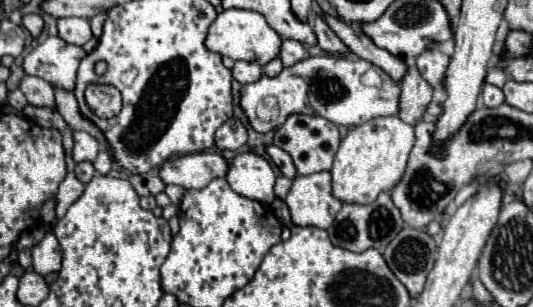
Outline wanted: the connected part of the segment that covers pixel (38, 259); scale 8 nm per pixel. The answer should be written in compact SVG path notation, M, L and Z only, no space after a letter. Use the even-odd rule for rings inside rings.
M47 234L37 246L31 250L33 254L33 270L41 276L57 272L61 268L61 246L53 234Z

